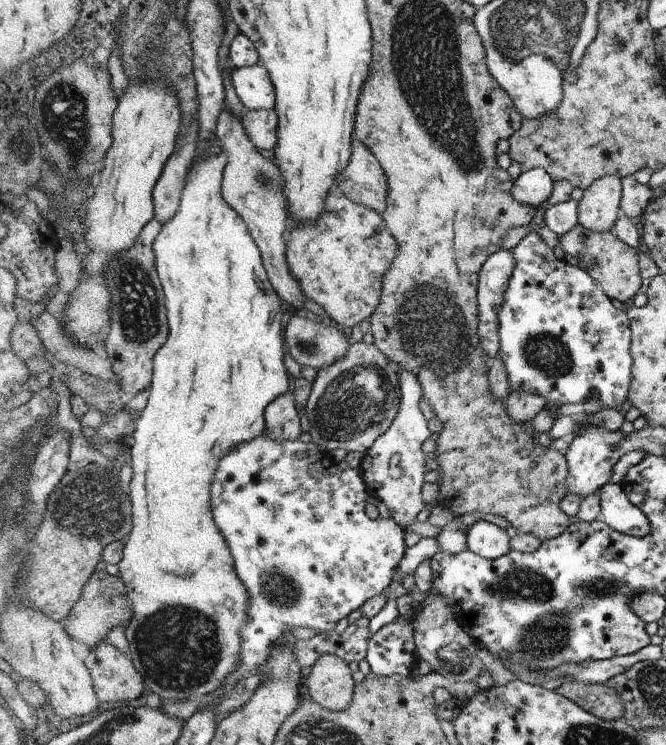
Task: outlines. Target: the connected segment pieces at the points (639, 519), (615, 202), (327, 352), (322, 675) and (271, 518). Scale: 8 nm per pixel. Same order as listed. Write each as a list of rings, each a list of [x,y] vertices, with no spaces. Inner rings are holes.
[[[610,480],[599,492],[601,513],[597,520],[606,522],[618,532],[634,537],[647,537],[650,534],[648,517],[643,510],[630,502],[621,485]]]
[[[606,175],[604,178],[599,178],[592,186],[584,188],[584,196],[578,203],[578,222],[588,230],[597,233],[610,231],[621,214],[622,197],[621,179],[616,175]]]
[[[304,313],[293,316],[288,322],[285,341],[298,364],[316,370],[342,358],[352,342],[334,322],[329,319],[312,321]]]
[[[322,655],[312,666],[303,690],[308,698],[331,711],[348,708],[354,692],[352,672],[338,655]]]
[[[263,434],[261,437],[255,438],[239,445],[232,450],[221,462],[221,468],[218,469],[218,486],[214,486],[213,506],[215,510],[215,519],[221,531],[226,538],[230,538],[230,546],[234,546],[234,558],[238,558],[237,575],[249,590],[249,620],[246,624],[246,666],[242,666],[242,670],[236,670],[229,675],[225,686],[218,690],[214,695],[225,695],[228,687],[239,684],[246,672],[254,672],[268,658],[270,649],[278,638],[286,634],[298,626],[306,626],[306,628],[314,628],[318,633],[330,633],[334,631],[336,624],[346,618],[350,612],[360,609],[366,601],[372,597],[376,597],[381,593],[386,593],[394,570],[400,564],[406,544],[404,544],[404,529],[392,518],[378,520],[370,520],[364,512],[364,504],[366,504],[366,496],[368,496],[368,487],[365,485],[364,476],[359,470],[350,469],[348,466],[339,465],[332,457],[332,454],[322,450],[314,441],[305,443],[296,439],[295,441],[278,441],[271,439],[268,435]]]

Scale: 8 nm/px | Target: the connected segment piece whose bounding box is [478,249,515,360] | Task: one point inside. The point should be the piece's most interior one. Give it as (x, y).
(496, 273)

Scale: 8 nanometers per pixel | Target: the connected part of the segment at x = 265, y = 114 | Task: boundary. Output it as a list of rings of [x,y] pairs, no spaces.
[[[276,110],[246,111],[240,121],[248,138],[257,149],[272,150],[277,145],[279,118]]]

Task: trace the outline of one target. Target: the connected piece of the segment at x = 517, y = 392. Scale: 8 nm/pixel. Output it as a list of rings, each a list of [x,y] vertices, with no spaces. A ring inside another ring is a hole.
[[[520,387],[509,391],[506,406],[515,421],[532,422],[533,418],[548,406],[548,402],[540,393]]]

